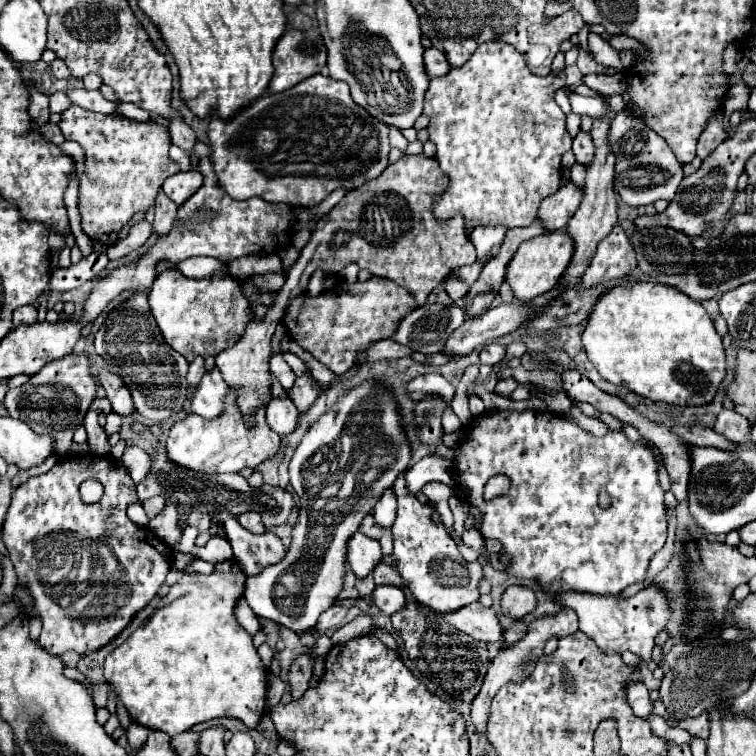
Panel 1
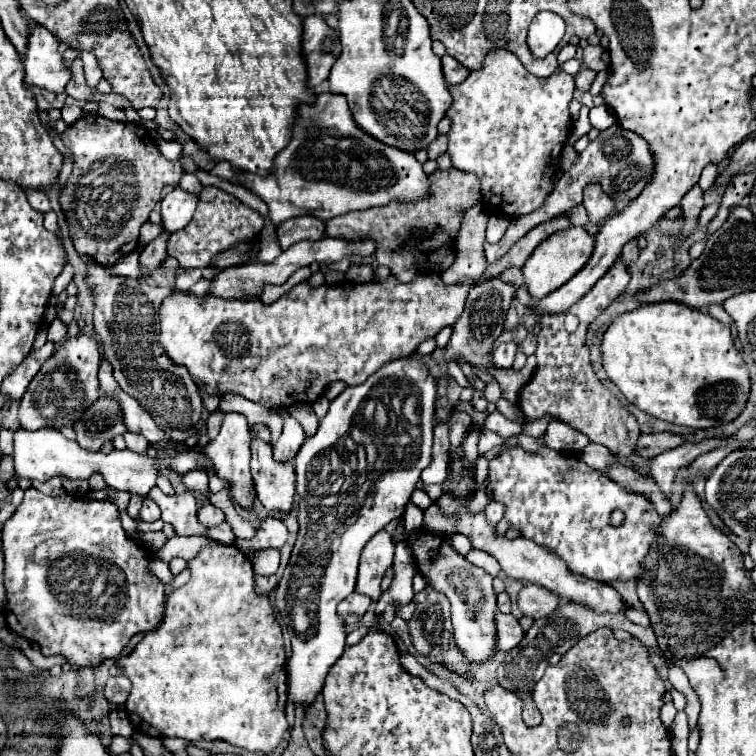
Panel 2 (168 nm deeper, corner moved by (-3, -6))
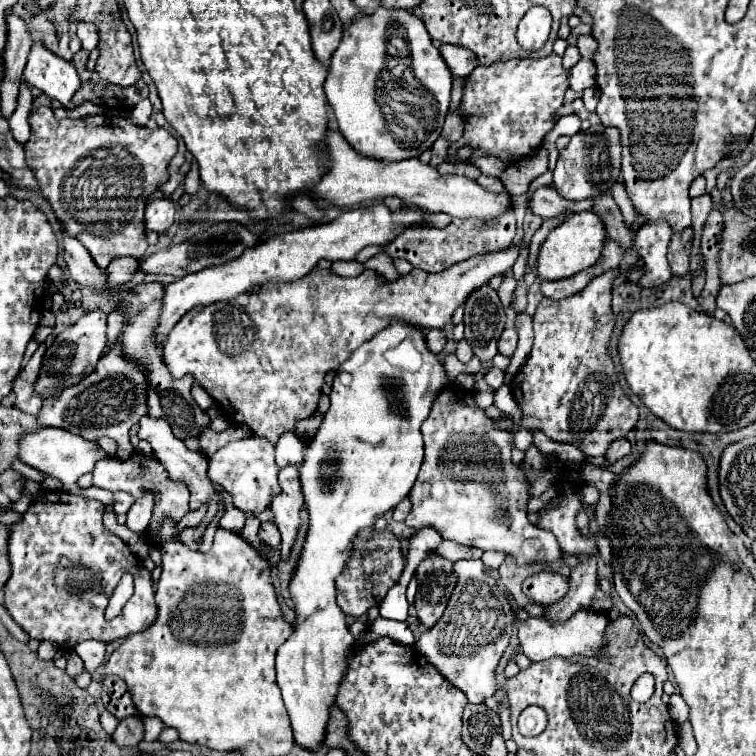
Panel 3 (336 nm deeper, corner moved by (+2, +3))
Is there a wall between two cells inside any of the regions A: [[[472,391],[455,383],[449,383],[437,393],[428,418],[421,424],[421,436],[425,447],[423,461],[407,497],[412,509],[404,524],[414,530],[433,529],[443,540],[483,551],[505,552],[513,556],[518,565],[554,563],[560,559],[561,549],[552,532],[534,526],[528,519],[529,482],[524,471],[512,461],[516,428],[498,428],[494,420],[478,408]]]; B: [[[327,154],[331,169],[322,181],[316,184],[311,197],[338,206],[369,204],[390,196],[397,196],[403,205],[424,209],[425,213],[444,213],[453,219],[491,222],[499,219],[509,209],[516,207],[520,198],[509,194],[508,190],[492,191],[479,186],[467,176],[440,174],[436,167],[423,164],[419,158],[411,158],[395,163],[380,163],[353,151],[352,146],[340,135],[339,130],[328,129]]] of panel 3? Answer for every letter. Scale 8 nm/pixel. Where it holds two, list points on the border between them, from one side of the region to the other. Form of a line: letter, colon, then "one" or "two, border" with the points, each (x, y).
A: one
B: one

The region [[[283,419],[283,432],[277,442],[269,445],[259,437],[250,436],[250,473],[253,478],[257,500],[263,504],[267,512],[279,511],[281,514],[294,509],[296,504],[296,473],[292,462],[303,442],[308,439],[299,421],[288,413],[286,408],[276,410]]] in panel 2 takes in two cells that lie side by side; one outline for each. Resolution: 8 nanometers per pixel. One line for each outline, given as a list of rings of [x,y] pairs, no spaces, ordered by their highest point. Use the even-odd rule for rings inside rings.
[[[279,408],[276,413],[279,413],[279,417],[283,419],[283,432],[278,441],[272,444],[273,456],[276,457],[276,460],[292,461],[303,442],[308,439],[308,435],[306,435],[299,421],[292,417],[286,408]]]
[[[250,436],[250,473],[253,478],[257,500],[267,512],[279,511],[281,514],[294,509],[296,504],[296,473],[292,461],[276,460],[273,446],[259,437]]]

